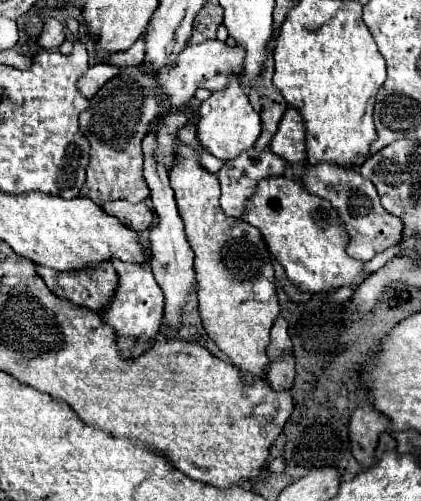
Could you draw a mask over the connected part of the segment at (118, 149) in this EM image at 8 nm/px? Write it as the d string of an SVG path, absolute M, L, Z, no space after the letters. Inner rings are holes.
M208 40L204 44L192 44L186 46L178 56L174 64L162 66L156 72L148 72L142 66L130 66L128 70L124 70L122 74L118 74L116 78L110 78L90 100L90 106L80 114L80 132L88 138L90 142L90 164L86 168L86 180L80 190L80 196L88 197L98 206L102 206L104 202L110 200L128 200L132 204L144 202L150 196L150 190L144 182L144 154L142 154L142 140L150 130L150 124L154 122L154 118L158 118L162 114L162 110L166 110L166 104L170 108L182 108L198 88L206 88L206 90L222 90L226 86L226 74L228 72L236 72L240 74L242 70L242 60L244 60L244 48L242 46L234 46L230 48L228 44L220 42L220 40Z

